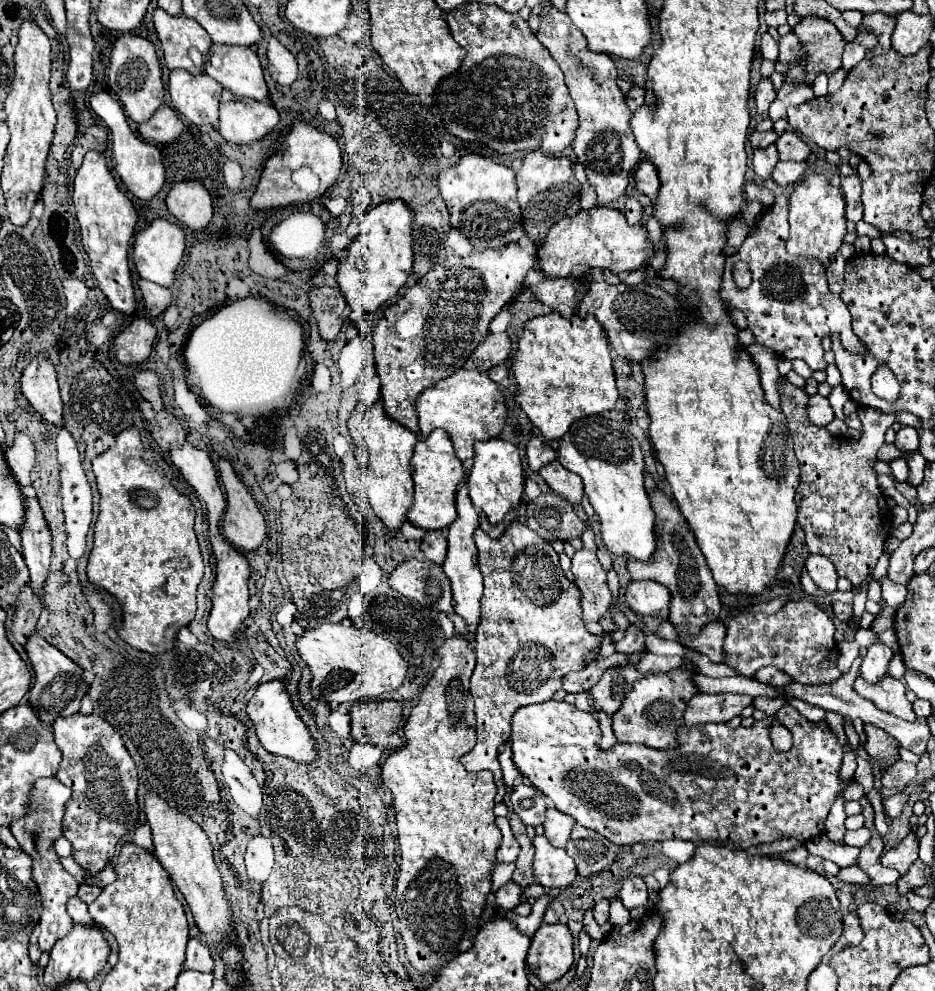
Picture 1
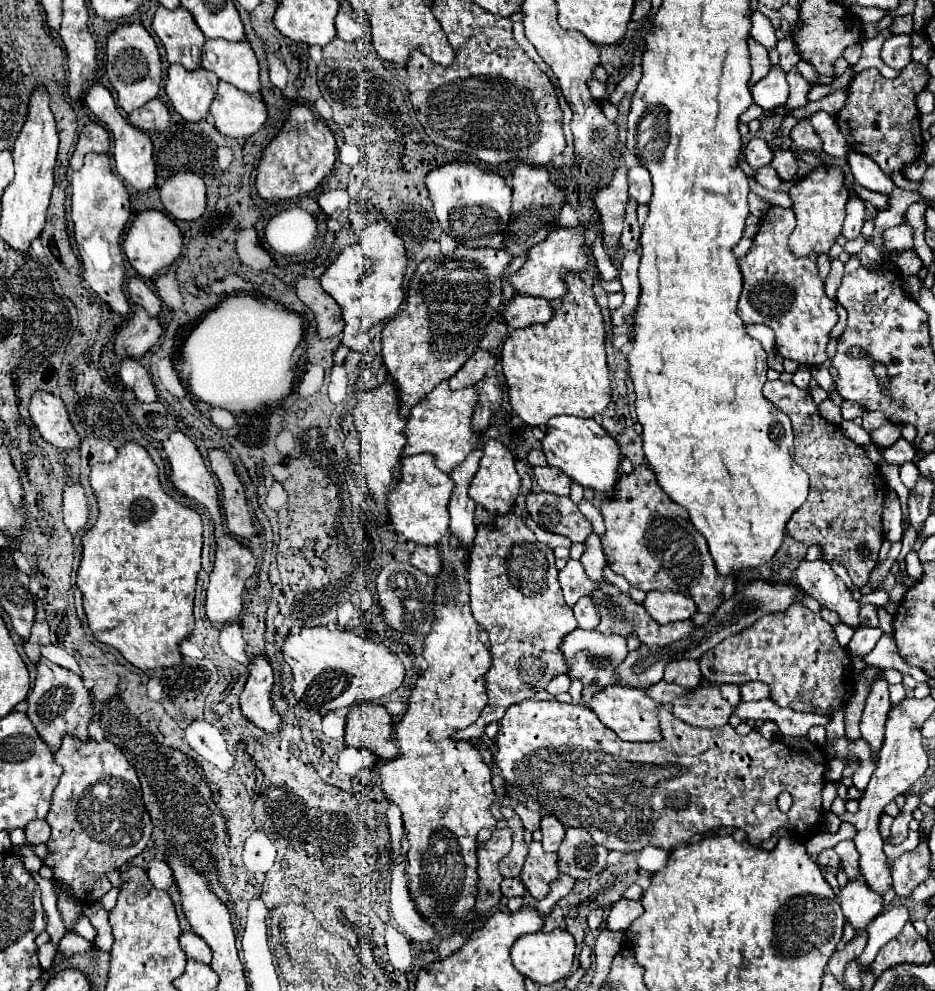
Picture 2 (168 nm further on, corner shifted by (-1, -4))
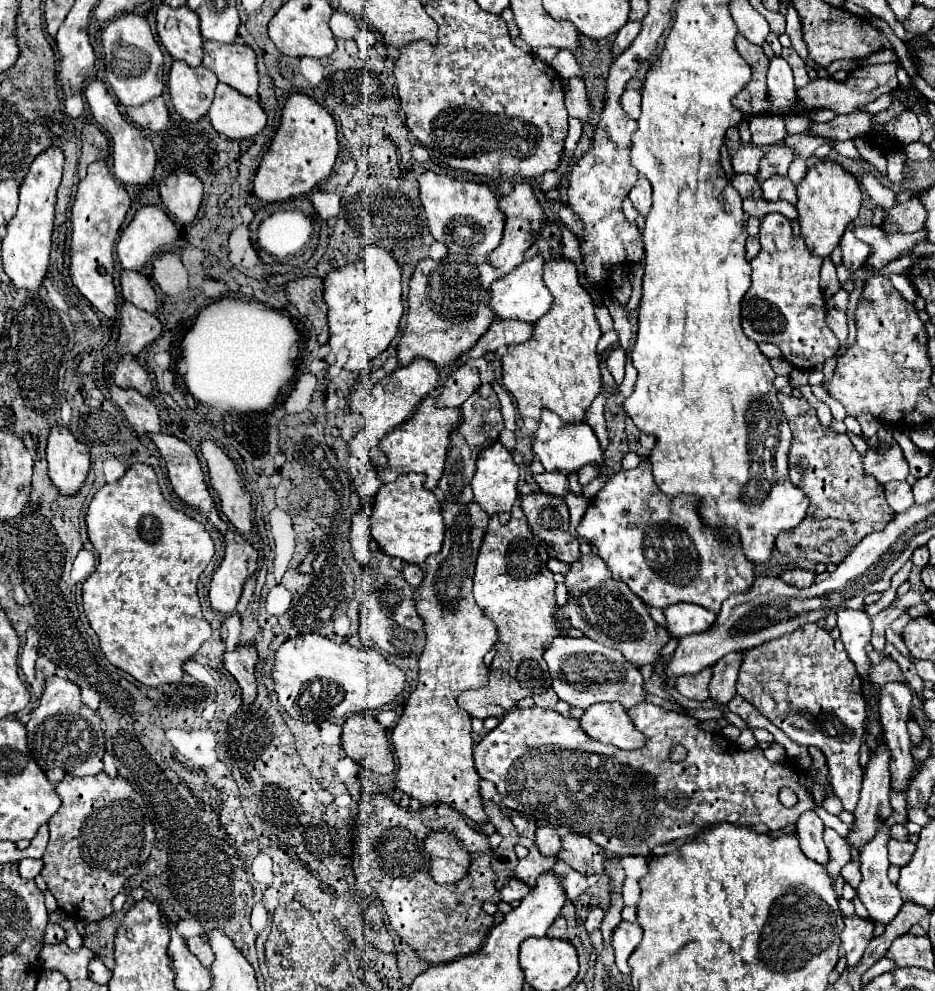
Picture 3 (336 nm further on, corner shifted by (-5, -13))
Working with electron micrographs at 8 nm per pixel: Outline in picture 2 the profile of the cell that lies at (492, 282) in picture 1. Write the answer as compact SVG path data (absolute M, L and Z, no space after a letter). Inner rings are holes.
M457 246L457 250L449 256L439 258L425 258L407 288L407 298L403 308L397 312L393 320L389 320L381 334L383 344L383 362L389 370L389 376L395 380L401 398L401 414L409 416L413 404L423 400L435 384L449 380L465 362L473 356L475 348L479 346L487 324L497 314L501 306L501 280L505 268L511 262L511 254L495 248L479 248L471 250L465 246Z

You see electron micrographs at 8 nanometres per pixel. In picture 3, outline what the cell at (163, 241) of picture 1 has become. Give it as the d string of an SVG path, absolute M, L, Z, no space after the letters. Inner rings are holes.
M141 207L133 221L123 229L117 255L125 269L145 271L149 259L159 251L165 251L179 239L177 225L159 207Z

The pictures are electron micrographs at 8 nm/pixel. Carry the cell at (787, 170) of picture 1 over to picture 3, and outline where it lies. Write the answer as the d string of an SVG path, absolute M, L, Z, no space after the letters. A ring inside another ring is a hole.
M735 173L735 175L729 175L729 181L731 185L739 191L739 195L743 199L763 199L763 193L761 193L761 183L755 179L755 175L749 175L749 173Z

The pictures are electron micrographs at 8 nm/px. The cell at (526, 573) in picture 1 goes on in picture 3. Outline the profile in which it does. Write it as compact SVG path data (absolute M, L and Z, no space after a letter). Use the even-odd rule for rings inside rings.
M511 519L505 525L489 525L483 545L477 557L477 567L475 567L475 577L473 577L473 595L475 601L483 607L485 615L497 625L497 655L491 663L491 675L489 675L489 685L481 691L467 691L457 699L457 705L467 711L471 717L477 719L487 719L487 717L503 717L507 711L517 707L517 701L523 697L535 697L543 693L545 689L551 687L551 677L543 659L543 653L547 651L549 643L559 637L567 635L565 629L559 629L555 625L553 609L557 605L555 601L555 581L553 573L547 569L549 553L539 545L535 535L531 533L527 521L521 519Z

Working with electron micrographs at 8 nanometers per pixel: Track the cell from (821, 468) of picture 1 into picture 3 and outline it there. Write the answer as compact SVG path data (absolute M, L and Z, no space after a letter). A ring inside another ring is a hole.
M779 393L777 399L793 431L793 445L789 451L789 477L797 487L805 489L811 505L809 505L805 519L793 531L785 531L781 533L781 537L777 537L775 547L781 553L795 557L795 559L811 559L815 563L825 563L825 565L839 563L845 559L845 555L849 555L849 549L853 549L853 545L857 545L857 541L861 541L865 535L885 529L885 525L895 517L895 511L885 501L883 485L873 481L873 477L865 475L861 455L855 451L847 435L841 435L833 431L831 427L823 427L817 419L815 409L803 397L797 399L793 395Z

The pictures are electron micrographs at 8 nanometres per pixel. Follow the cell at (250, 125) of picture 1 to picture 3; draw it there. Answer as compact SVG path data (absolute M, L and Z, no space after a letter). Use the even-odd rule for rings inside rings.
M223 83L217 85L215 99L207 115L213 129L227 139L253 137L267 125L267 115L257 99L245 97Z

